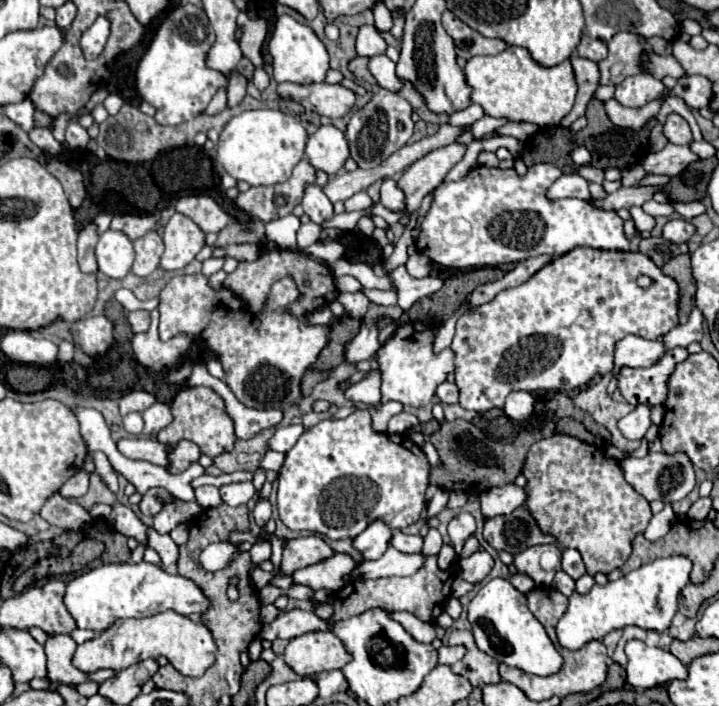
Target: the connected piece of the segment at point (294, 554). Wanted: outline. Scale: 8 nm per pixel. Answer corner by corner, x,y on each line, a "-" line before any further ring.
300,536
286,540
282,554
282,572
292,574
298,568
306,568
324,558
330,558
334,552
320,536

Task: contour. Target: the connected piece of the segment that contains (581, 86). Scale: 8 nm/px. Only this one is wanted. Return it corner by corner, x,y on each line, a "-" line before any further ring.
576,54
570,56
570,62
572,62
574,78
576,78
576,84
578,84
578,94
576,94
576,104
574,104
572,112
560,122
560,126
564,126
564,128
570,128
570,124
578,116
584,116
586,104
592,98
594,90
598,88
598,80
600,80
600,72
598,72
598,64
596,62
580,58

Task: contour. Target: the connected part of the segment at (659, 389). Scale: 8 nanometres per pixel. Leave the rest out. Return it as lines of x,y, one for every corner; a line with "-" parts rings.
672,348
664,358
650,368
622,366
618,374
618,388
624,400
632,406
662,404
668,394
668,378
678,362
686,360
686,348

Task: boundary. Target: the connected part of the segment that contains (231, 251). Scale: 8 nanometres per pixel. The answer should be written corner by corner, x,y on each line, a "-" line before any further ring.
236,244
236,246
224,246
224,248
214,248
212,252
214,258
226,258
232,256
236,260
256,260
260,256
260,250
256,244

